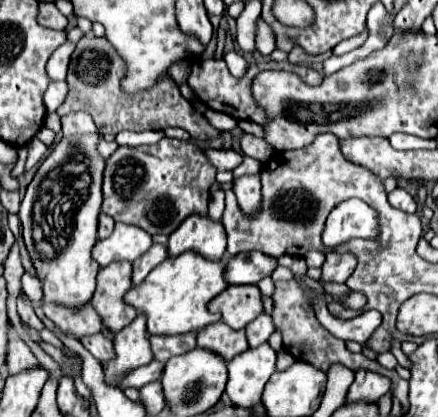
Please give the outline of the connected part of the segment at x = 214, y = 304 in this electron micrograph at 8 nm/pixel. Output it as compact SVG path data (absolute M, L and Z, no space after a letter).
M230 285L208 303L208 309L220 313L232 329L244 329L264 311L262 293L258 285Z

